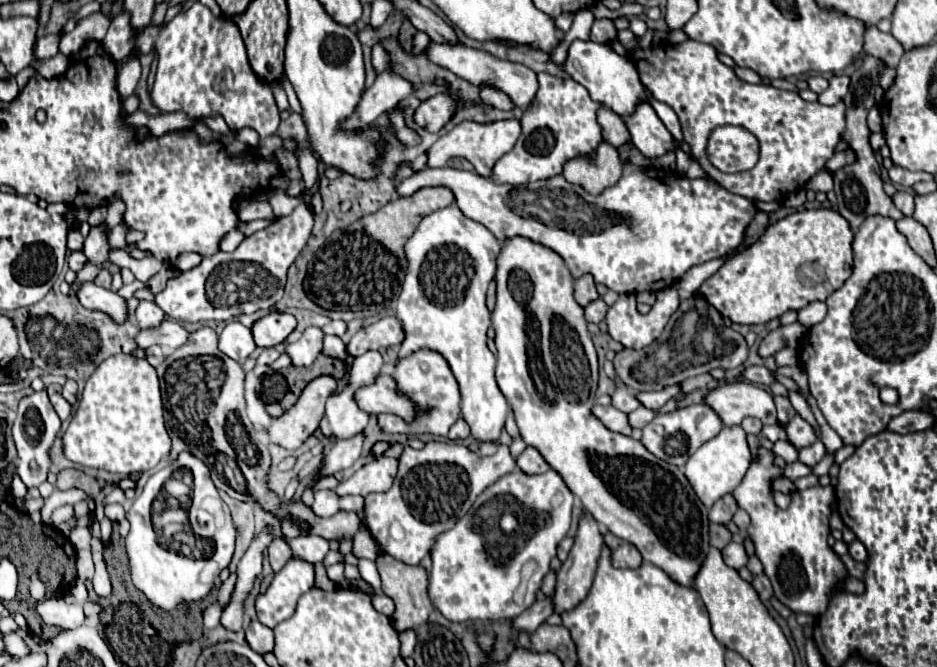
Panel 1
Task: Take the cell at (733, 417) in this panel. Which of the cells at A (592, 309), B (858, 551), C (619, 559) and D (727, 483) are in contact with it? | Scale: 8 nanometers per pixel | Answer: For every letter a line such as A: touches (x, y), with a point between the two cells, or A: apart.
A: apart
B: apart
C: apart
D: touches (731, 425)

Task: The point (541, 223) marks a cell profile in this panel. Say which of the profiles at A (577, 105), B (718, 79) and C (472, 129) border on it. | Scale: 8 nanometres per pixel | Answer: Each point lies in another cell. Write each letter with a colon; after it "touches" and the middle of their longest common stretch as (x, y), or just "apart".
A: touches (545, 180)
B: touches (730, 190)
C: touches (482, 175)

